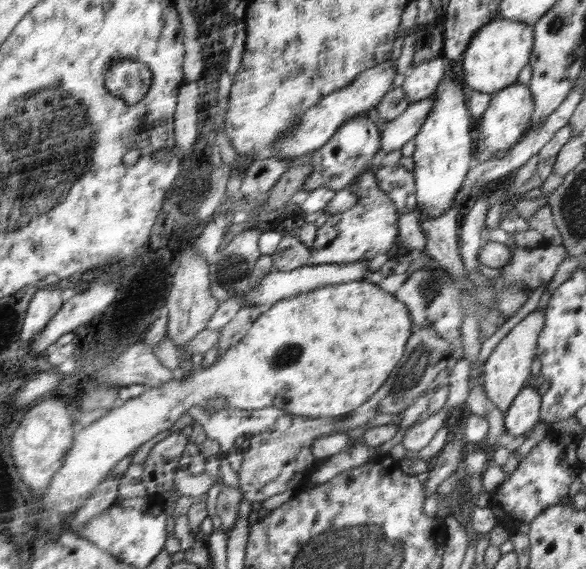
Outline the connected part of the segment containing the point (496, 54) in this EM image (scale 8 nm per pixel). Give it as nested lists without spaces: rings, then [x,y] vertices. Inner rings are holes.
[[[495,17],[472,38],[471,45],[463,55],[461,69],[467,89],[495,94],[516,83],[522,67],[530,62],[534,51],[534,27],[530,24]]]

